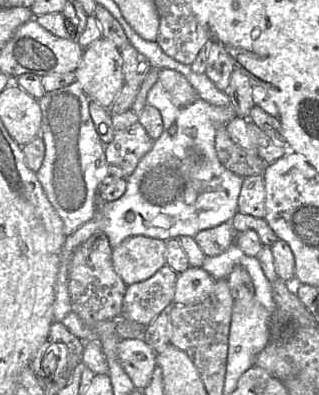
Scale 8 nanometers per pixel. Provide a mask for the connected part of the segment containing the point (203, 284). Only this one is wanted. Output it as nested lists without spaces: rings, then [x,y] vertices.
[[[189,267],[177,275],[174,305],[194,305],[211,293],[216,279],[202,267]]]

